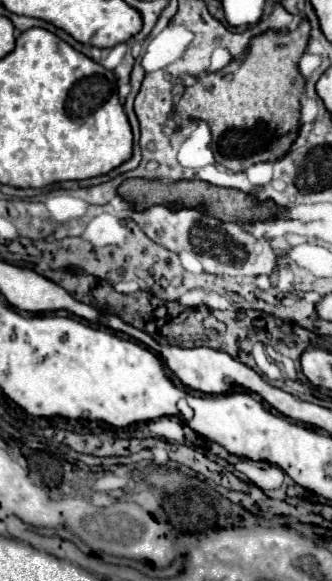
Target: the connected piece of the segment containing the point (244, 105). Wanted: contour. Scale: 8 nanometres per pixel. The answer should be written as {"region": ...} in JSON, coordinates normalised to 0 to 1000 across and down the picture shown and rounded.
{"region":[[[907,36],[907,43],[889,53],[804,53],[780,64],[762,64],[738,91],[696,105],[684,115],[642,122],[642,126],[611,126],[587,146],[563,150],[551,167],[527,181],[521,208],[539,215],[545,208],[563,205],[599,205],[617,208],[636,222],[636,256],[648,267],[648,281],[672,284],[678,291],[720,298],[738,294],[744,287],[786,281],[786,277],[834,277],[846,274],[877,246],[889,243],[901,229],[901,170],[913,164],[919,139],[901,129],[895,108],[907,95],[919,91],[931,71],[931,40]]]}

